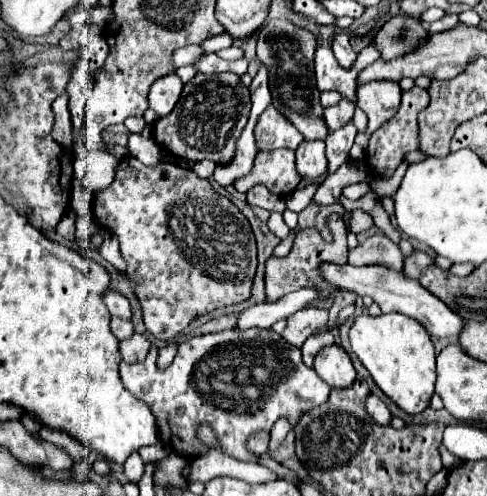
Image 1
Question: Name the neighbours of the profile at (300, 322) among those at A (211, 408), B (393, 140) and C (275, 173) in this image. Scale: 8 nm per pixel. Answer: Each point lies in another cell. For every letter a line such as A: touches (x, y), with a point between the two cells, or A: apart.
A: touches (288, 343)
B: apart
C: apart

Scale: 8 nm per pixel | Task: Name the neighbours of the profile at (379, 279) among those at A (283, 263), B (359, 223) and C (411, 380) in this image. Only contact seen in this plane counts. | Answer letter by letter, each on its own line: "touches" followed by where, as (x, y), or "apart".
A: touches (322, 275)
B: apart
C: touches (414, 320)

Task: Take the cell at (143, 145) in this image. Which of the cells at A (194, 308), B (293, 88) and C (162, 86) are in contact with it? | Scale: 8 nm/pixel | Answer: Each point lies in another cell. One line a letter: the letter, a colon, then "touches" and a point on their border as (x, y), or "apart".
A: touches (143, 162)
B: apart
C: apart

